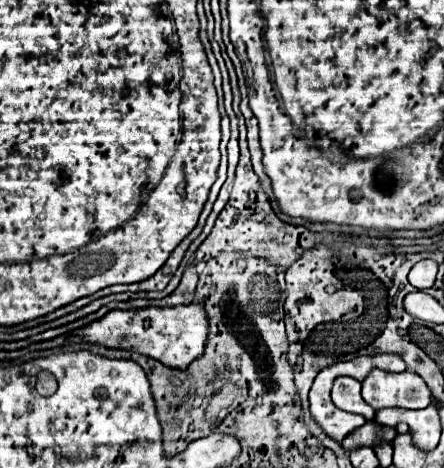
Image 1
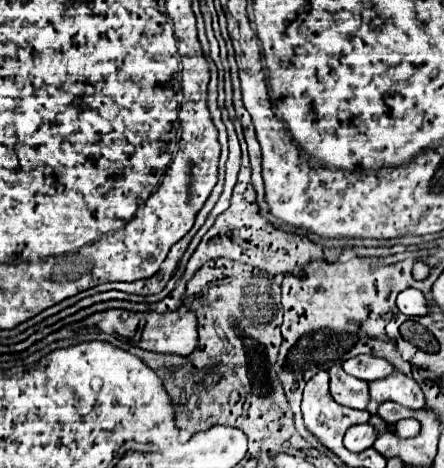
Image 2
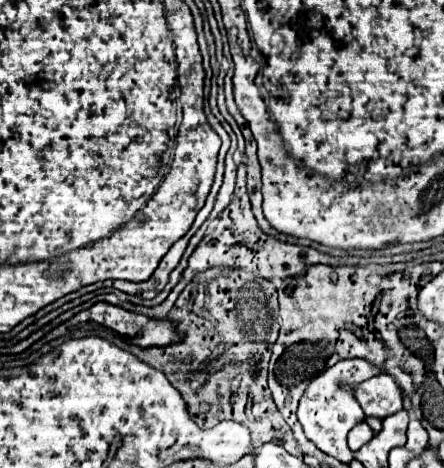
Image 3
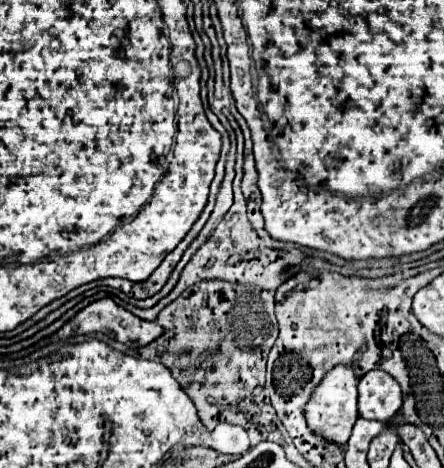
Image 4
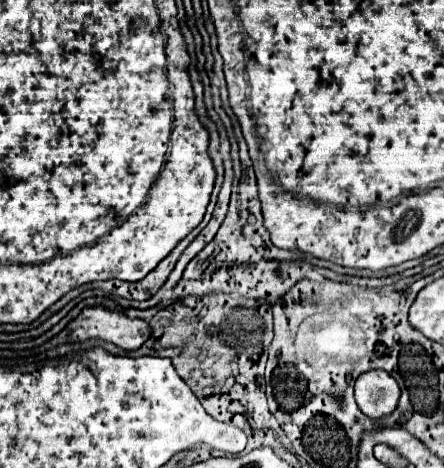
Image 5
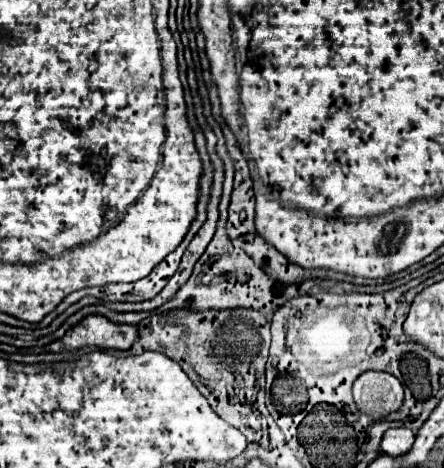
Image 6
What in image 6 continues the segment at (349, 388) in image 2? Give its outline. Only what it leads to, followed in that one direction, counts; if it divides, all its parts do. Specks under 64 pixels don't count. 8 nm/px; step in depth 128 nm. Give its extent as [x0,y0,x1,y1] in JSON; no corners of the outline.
[352,372,404,418]

